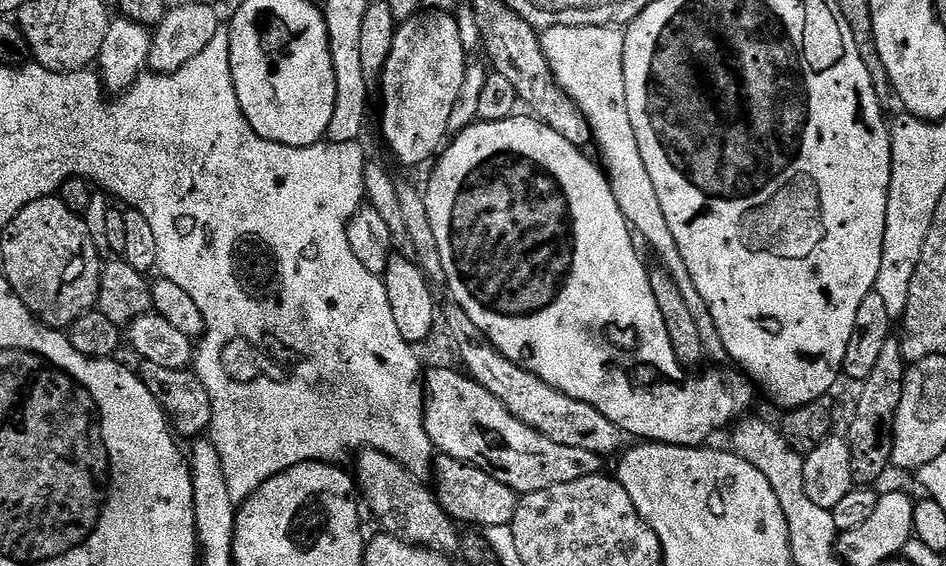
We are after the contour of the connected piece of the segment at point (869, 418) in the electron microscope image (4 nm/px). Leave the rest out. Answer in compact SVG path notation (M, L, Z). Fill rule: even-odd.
M888 348L883 352L882 356L874 368L871 376L863 383L863 392L860 396L858 406L856 408L856 418L852 426L848 440L852 446L852 478L855 485L866 486L880 477L885 470L891 467L893 450L896 447L896 422L898 410L902 404L902 394L905 390L905 380L907 378L908 362L905 362L902 353Z

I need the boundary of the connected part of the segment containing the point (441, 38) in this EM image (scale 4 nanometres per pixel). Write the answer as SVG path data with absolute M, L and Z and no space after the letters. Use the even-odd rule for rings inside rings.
M424 10L401 23L382 76L384 112L388 115L384 120L384 134L389 146L396 151L401 165L407 160L419 160L422 166L427 165L449 139L448 127L468 80L468 52L464 49L459 22L448 12Z

